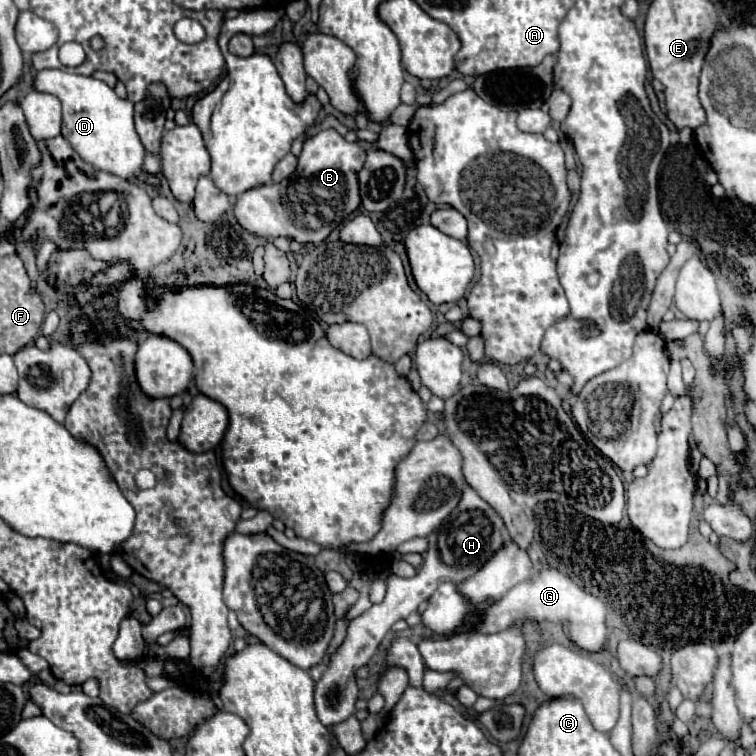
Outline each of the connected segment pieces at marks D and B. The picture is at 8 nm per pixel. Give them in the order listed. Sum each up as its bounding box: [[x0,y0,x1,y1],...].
[[35,70,159,186],[235,130,365,244]]

